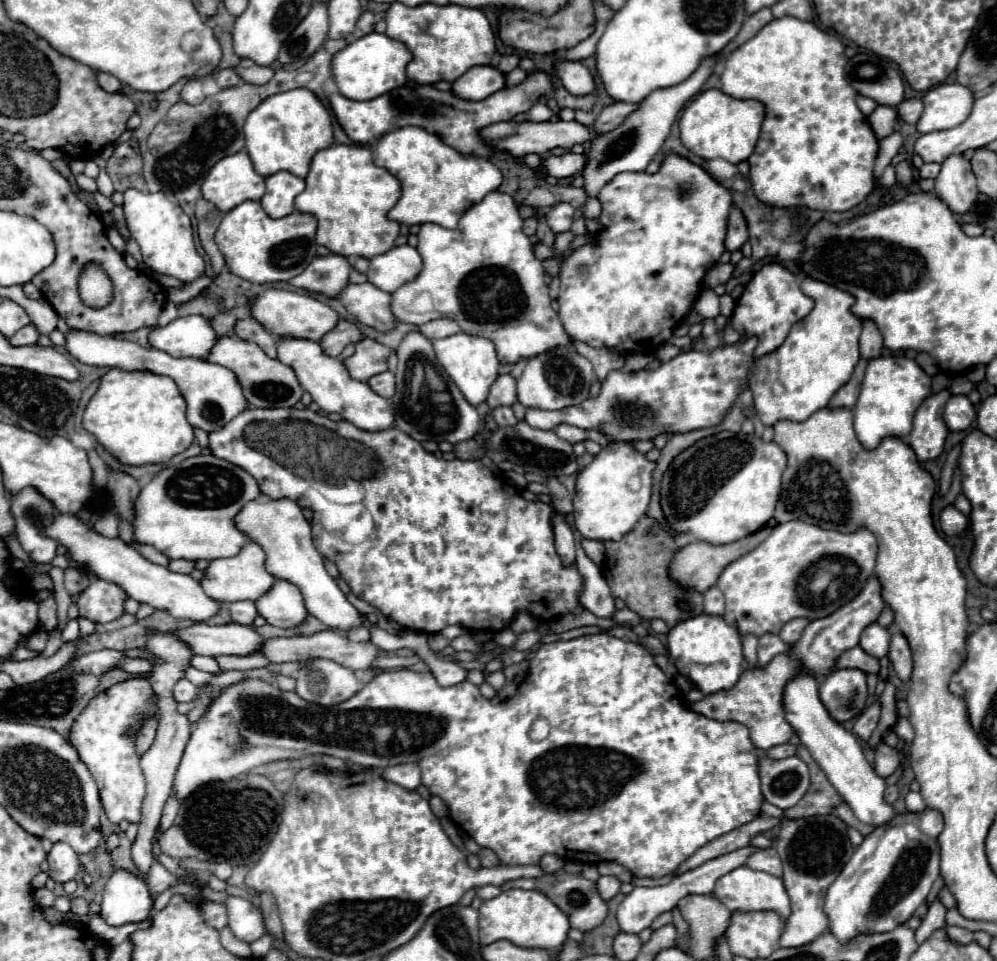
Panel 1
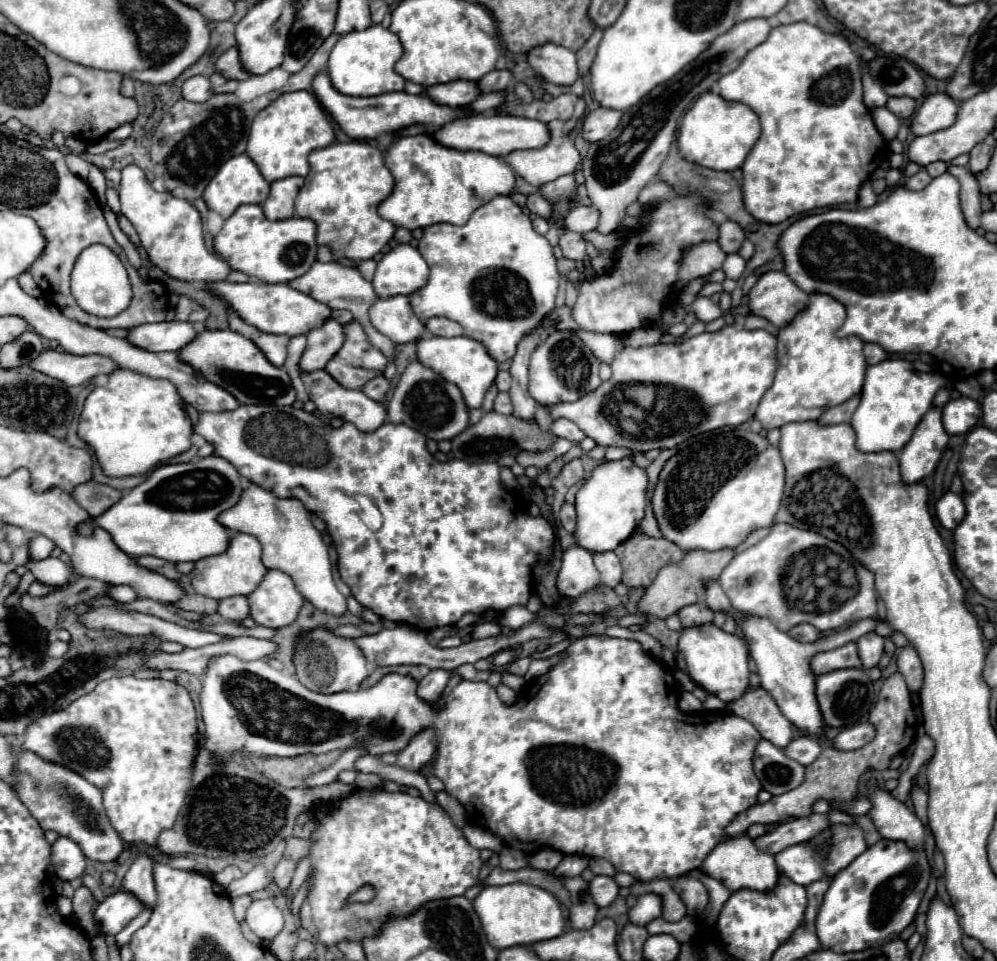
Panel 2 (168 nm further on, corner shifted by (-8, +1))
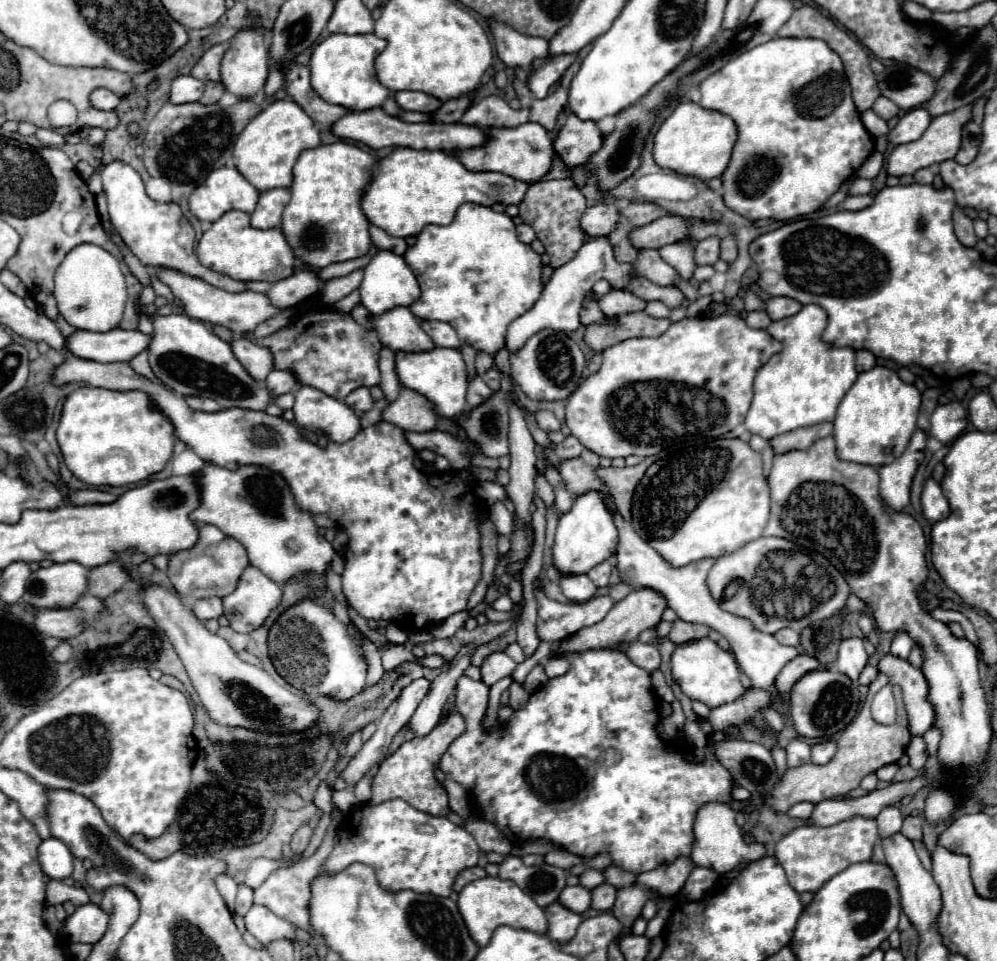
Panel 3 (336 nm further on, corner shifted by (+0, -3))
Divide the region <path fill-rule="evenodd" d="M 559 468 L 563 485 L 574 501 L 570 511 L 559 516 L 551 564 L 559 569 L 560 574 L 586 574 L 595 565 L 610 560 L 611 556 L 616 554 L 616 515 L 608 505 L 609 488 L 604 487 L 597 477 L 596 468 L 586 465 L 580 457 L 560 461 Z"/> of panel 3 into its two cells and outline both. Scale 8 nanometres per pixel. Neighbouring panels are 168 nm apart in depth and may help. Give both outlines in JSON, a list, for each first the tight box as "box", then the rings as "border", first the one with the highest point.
[{"box":[559,457,604,500],"border":[[[580,457],[560,461],[559,468],[563,485],[573,500],[586,491],[604,487],[603,482],[596,475],[596,468],[586,465]]]},{"box":[551,487,618,574],"border":[[[606,487],[586,491],[572,502],[570,511],[560,514],[551,558],[551,564],[559,569],[560,574],[586,574],[616,554],[618,529],[616,515],[608,505],[609,496],[609,488]]]}]

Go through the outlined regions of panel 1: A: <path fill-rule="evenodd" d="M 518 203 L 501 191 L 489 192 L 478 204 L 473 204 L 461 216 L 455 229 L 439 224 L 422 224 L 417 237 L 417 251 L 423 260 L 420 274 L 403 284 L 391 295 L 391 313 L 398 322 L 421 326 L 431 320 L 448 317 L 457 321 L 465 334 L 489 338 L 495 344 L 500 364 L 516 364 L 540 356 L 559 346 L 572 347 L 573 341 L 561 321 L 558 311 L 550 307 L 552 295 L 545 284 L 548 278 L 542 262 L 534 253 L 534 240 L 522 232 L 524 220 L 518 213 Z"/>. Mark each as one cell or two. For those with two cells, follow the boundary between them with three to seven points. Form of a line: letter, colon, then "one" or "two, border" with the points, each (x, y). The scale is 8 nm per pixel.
A: one

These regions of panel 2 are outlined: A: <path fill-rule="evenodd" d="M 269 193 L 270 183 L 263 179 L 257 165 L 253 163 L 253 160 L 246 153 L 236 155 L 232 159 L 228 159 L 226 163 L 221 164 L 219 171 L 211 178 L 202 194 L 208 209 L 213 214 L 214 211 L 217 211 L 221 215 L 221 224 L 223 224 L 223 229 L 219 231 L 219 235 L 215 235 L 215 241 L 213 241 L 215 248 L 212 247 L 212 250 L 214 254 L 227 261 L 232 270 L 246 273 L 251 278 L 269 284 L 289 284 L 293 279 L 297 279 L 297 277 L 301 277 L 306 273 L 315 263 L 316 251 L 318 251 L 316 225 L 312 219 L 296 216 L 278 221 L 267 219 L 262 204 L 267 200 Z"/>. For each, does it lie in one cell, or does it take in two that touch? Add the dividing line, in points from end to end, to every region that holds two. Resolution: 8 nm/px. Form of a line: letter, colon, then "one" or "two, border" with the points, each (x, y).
A: two, border (261, 206), (251, 203), (241, 204), (222, 221)

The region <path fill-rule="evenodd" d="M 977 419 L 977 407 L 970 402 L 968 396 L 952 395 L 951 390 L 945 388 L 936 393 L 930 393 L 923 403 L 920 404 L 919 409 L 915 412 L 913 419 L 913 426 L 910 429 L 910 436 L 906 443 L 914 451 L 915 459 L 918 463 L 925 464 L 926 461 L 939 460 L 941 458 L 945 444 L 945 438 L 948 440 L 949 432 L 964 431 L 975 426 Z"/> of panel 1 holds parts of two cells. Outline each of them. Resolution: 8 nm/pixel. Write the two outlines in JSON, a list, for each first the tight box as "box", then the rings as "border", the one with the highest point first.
[{"box":[906,388,951,464],"border":[[[947,388],[930,393],[915,412],[913,426],[906,443],[914,451],[918,463],[925,464],[929,460],[939,460],[937,456],[941,458],[947,446],[943,444],[945,444],[945,438],[947,440],[949,438],[949,431],[943,421],[942,413],[951,396],[951,390]]]},{"box":[942,395,977,431],"border":[[[952,395],[942,413],[948,431],[964,431],[973,428],[977,419],[977,407],[968,396]]]}]

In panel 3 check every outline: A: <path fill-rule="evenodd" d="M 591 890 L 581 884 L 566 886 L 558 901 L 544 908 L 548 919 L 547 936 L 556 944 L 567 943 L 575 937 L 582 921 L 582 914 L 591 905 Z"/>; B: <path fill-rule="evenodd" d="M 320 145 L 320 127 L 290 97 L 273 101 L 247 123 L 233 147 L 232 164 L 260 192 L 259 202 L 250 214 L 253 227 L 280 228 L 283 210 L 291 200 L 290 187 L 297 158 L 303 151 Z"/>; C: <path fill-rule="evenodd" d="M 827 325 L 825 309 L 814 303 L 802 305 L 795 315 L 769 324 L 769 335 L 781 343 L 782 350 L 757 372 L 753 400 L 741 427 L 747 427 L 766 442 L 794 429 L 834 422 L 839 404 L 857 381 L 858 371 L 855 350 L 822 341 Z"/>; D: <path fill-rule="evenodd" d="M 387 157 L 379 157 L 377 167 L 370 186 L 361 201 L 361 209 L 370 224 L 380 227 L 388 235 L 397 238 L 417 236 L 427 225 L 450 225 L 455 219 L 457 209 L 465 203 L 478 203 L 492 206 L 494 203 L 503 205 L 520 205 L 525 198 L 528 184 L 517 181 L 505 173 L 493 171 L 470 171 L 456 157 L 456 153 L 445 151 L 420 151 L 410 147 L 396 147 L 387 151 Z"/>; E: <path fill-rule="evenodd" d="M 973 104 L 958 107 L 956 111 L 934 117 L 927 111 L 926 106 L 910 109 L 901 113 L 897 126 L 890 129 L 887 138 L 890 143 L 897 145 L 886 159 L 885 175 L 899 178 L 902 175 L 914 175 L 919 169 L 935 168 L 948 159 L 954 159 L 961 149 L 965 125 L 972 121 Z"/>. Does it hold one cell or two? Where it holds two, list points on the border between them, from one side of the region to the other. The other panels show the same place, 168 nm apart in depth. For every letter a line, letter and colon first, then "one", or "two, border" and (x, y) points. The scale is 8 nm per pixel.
A: two, border (558, 901), (570, 910), (581, 915)
B: two, border (289, 188), (273, 187), (260, 192)
C: one
D: one
E: two, border (934, 118), (917, 138), (897, 145)

